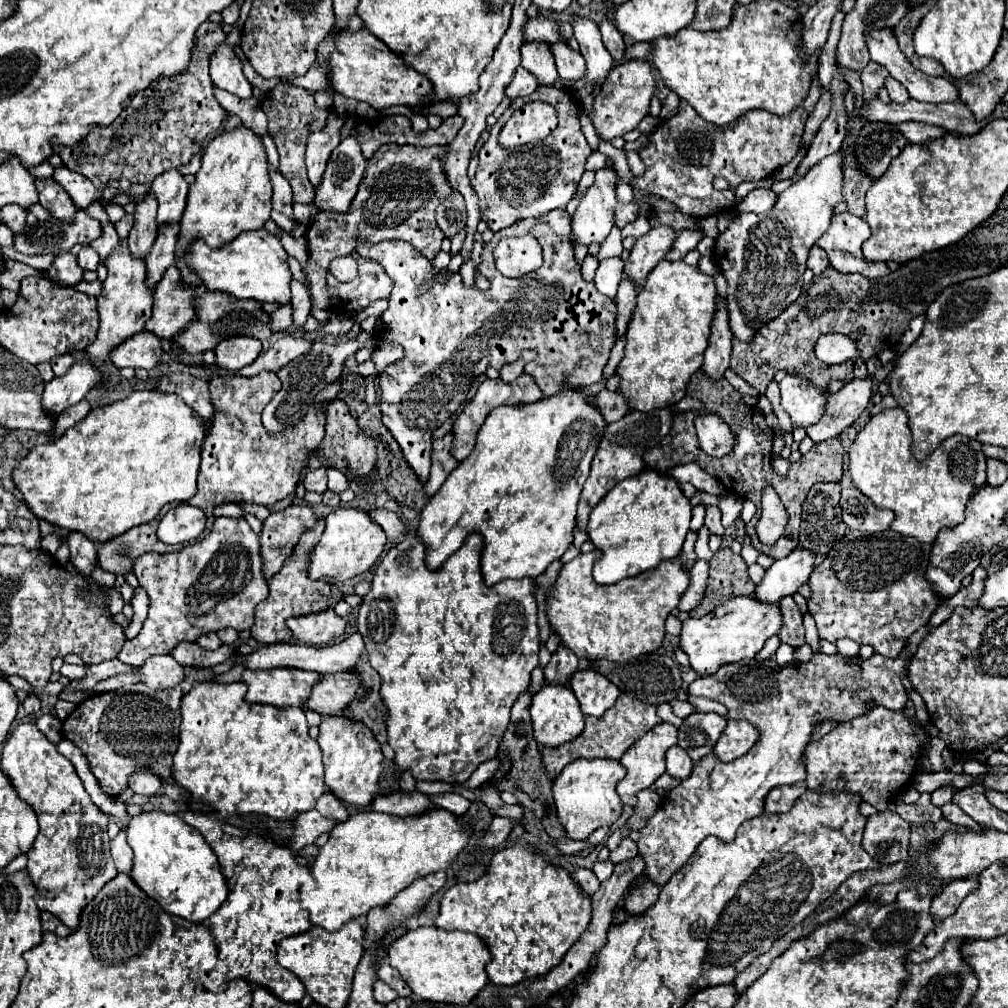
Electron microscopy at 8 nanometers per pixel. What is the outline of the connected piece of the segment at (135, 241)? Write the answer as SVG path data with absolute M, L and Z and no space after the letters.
M148 194L136 206L136 212L134 212L136 222L128 236L128 250L134 258L144 260L156 242L156 236L158 236L158 226L154 224L156 208L158 208L158 204L152 194Z

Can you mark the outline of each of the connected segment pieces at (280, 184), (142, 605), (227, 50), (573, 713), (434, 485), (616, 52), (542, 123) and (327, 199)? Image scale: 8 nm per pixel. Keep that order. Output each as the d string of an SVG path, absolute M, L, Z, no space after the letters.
M270 168L270 180L272 180L272 186L274 186L274 196L272 196L274 210L278 210L286 216L292 216L292 190L290 190L288 180L272 168Z
M136 588L134 590L134 598L132 598L130 604L134 606L134 618L132 618L130 626L124 630L128 640L134 638L134 634L140 632L140 628L142 628L142 624L146 620L146 614L148 614L148 594L142 588Z
M232 30L226 38L226 46L214 54L214 62L210 64L210 76L212 82L226 92L232 92L238 98L250 98L252 96L252 84L242 72L240 60L234 56L234 46L240 44L240 30Z
M546 684L534 694L530 714L534 738L542 746L570 742L570 738L576 738L584 726L584 714L578 710L574 692L558 684Z
M448 432L442 440L434 440L432 442L432 472L426 484L426 494L432 496L448 478L448 474L458 466L458 460L452 458L452 442L454 442L454 434Z
M606 18L600 22L600 34L602 34L602 42L604 42L606 50L610 52L610 56L614 58L614 62L620 62L626 52L626 44L624 44L622 34L618 34L616 26Z
M526 102L504 124L498 142L504 148L516 148L530 142L540 142L556 126L556 110L546 102Z
M354 136L344 138L330 154L322 182L316 186L314 204L320 210L346 212L358 188L368 160Z

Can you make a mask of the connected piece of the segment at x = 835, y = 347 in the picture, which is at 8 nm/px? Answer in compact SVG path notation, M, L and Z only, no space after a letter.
M828 334L828 336L822 336L816 344L816 356L826 362L826 364L837 364L838 362L844 362L844 360L852 360L856 364L854 368L854 378L866 378L868 376L868 370L866 370L866 364L858 358L858 352L856 352L856 346L854 342L844 336L844 334Z

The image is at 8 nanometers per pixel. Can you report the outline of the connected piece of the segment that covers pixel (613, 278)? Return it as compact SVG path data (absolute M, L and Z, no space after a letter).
M606 258L600 260L600 266L594 276L594 284L604 296L614 298L616 290L622 279L624 262L620 258Z

